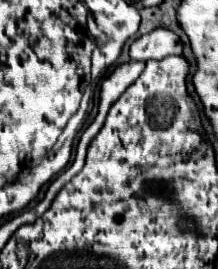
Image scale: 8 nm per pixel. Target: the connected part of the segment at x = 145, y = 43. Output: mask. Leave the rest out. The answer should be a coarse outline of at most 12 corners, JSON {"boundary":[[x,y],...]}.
{"boundary":[[156,28],[130,46],[130,60],[180,56],[178,36]]}

